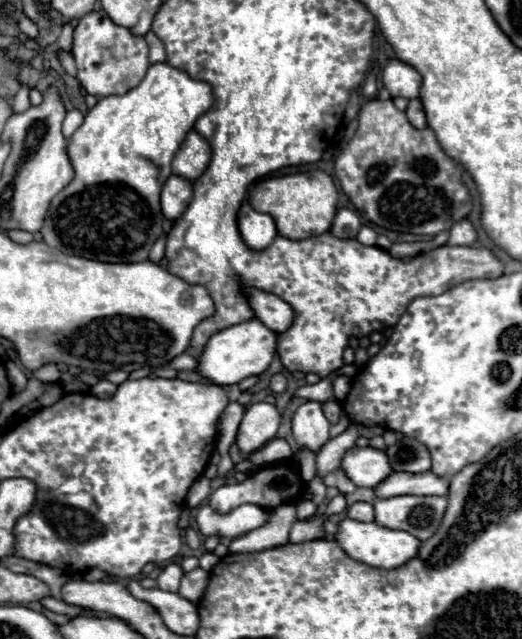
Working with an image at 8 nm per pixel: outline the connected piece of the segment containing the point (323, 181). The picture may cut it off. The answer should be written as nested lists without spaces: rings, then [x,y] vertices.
[[[312,170],[312,172],[260,180],[250,192],[248,202],[252,204],[254,210],[266,212],[274,218],[280,236],[302,240],[302,238],[310,238],[312,234],[316,236],[324,234],[332,228],[336,216],[336,204],[338,204],[338,190],[330,174],[326,174],[324,170]]]

